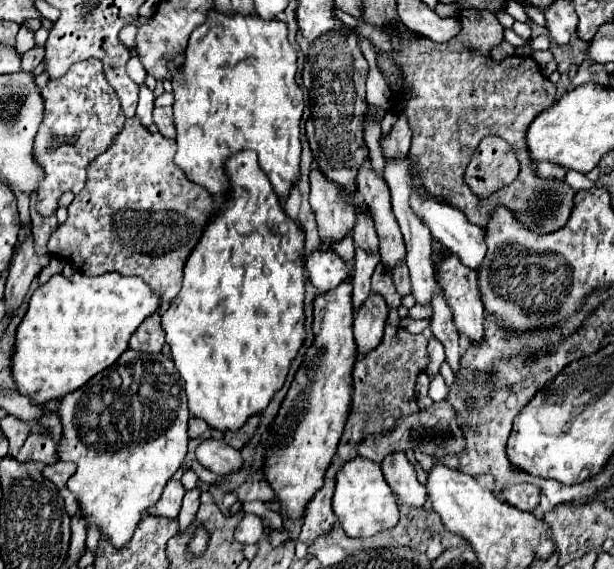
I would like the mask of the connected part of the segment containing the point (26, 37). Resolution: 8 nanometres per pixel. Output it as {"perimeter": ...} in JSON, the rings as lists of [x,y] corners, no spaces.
{"perimeter":[[[20,27],[18,31],[18,39],[16,39],[16,45],[18,45],[18,53],[26,53],[30,51],[32,47],[36,47],[36,41],[34,41],[34,31],[30,31],[28,27]]]}

